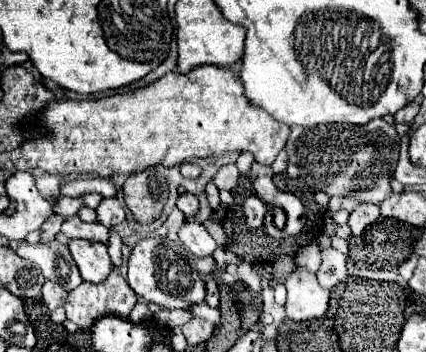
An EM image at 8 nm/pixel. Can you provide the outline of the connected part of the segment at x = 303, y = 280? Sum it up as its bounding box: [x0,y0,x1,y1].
[284,267,330,321]

